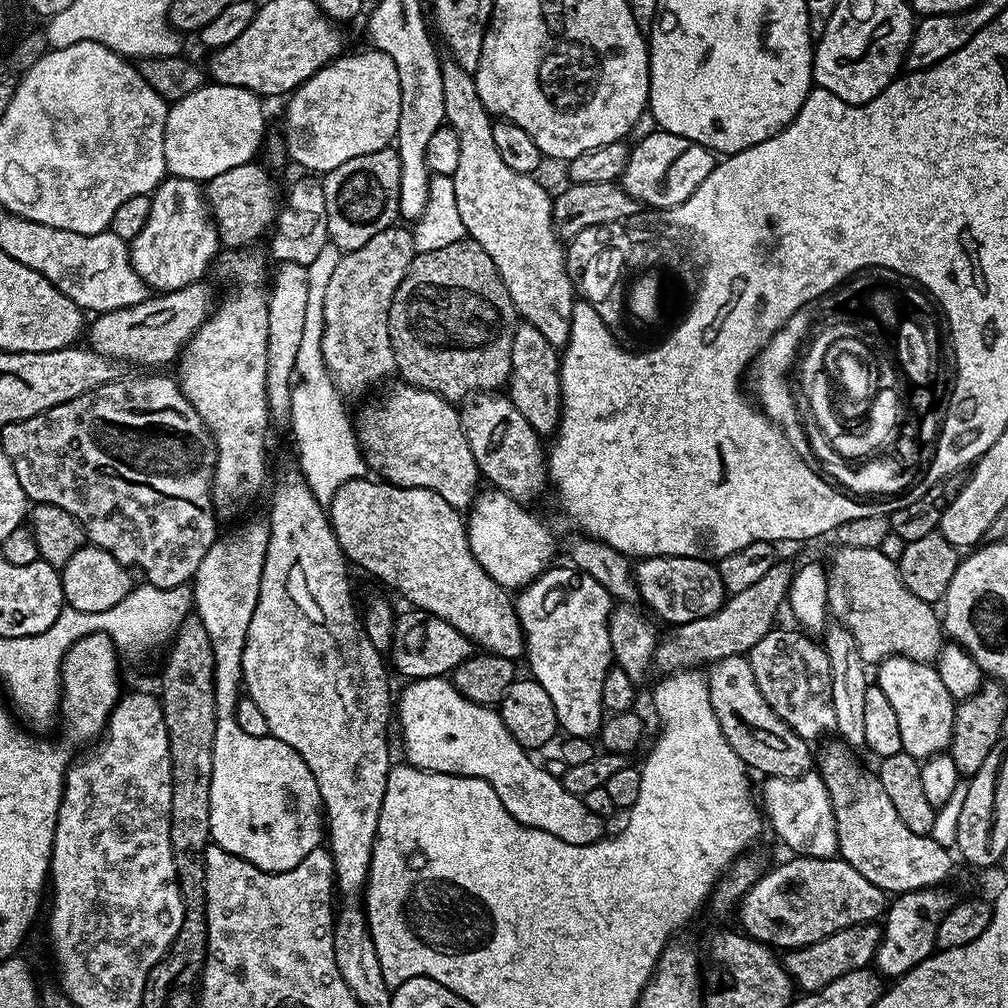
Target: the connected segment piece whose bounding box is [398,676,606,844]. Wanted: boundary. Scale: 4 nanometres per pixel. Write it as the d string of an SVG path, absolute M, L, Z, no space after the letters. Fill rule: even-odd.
M448 676L422 678L405 685L404 693L398 696L398 720L400 716L400 736L404 739L404 752L408 755L405 757L413 768L421 768L423 772L451 772L482 778L494 786L494 794L502 798L502 806L510 810L519 824L546 830L546 834L554 834L554 838L562 838L562 842L567 844L593 844L596 840L605 839L605 817L588 812L581 797L566 791L562 781L551 776L543 763L535 764L514 734L506 730L495 707L470 702L470 698L466 698L452 685Z

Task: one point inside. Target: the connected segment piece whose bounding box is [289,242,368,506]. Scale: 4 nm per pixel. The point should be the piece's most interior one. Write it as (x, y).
(328, 450)

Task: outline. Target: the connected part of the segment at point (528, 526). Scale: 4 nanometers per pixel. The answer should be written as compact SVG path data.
M499 490L487 491L477 495L466 516L470 551L494 582L509 590L525 588L548 571L556 552L556 540L534 513L524 509L527 507L521 501Z

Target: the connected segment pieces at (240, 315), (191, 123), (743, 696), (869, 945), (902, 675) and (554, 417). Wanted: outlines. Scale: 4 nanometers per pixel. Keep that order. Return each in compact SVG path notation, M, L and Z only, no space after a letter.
M249 246L239 250L224 250L219 253L214 264L217 272L232 289L224 301L215 305L214 311L204 321L204 325L184 345L179 357L180 376L178 383L182 394L198 410L198 418L208 427L208 433L216 444L216 469L212 475L212 510L221 521L243 517L248 507L256 500L256 495L264 488L268 476L268 426L270 419L267 404L266 364L267 335L269 334L268 297L266 281L270 276L270 266L260 252Z
M215 82L205 83L194 94L175 101L168 109L164 135L168 172L187 180L207 182L218 174L226 174L226 170L234 170L234 166L249 163L266 140L264 108L260 104L261 97L255 92Z
M747 655L717 660L707 669L706 679L708 701L718 718L718 726L722 726L726 742L730 742L734 754L738 754L744 765L753 773L761 772L764 778L794 778L809 772L814 764L809 741L790 730L790 726L770 710L770 702L762 698L762 690L758 690L758 682L754 682L754 670L750 670Z
M879 923L852 925L812 945L791 949L783 957L782 963L786 971L791 974L797 989L804 992L817 992L822 990L822 986L830 986L834 978L842 978L842 974L850 974L850 970L869 967L875 961L881 939L882 928Z
M887 656L875 669L874 684L882 690L882 694L886 694L890 706L894 706L906 754L923 762L929 756L939 756L949 751L957 701L953 700L950 690L946 690L932 664L923 664L905 656Z
M517 323L514 346L510 350L510 374L506 385L506 395L518 406L522 418L538 434L555 433L560 425L560 356L558 349L533 324Z

